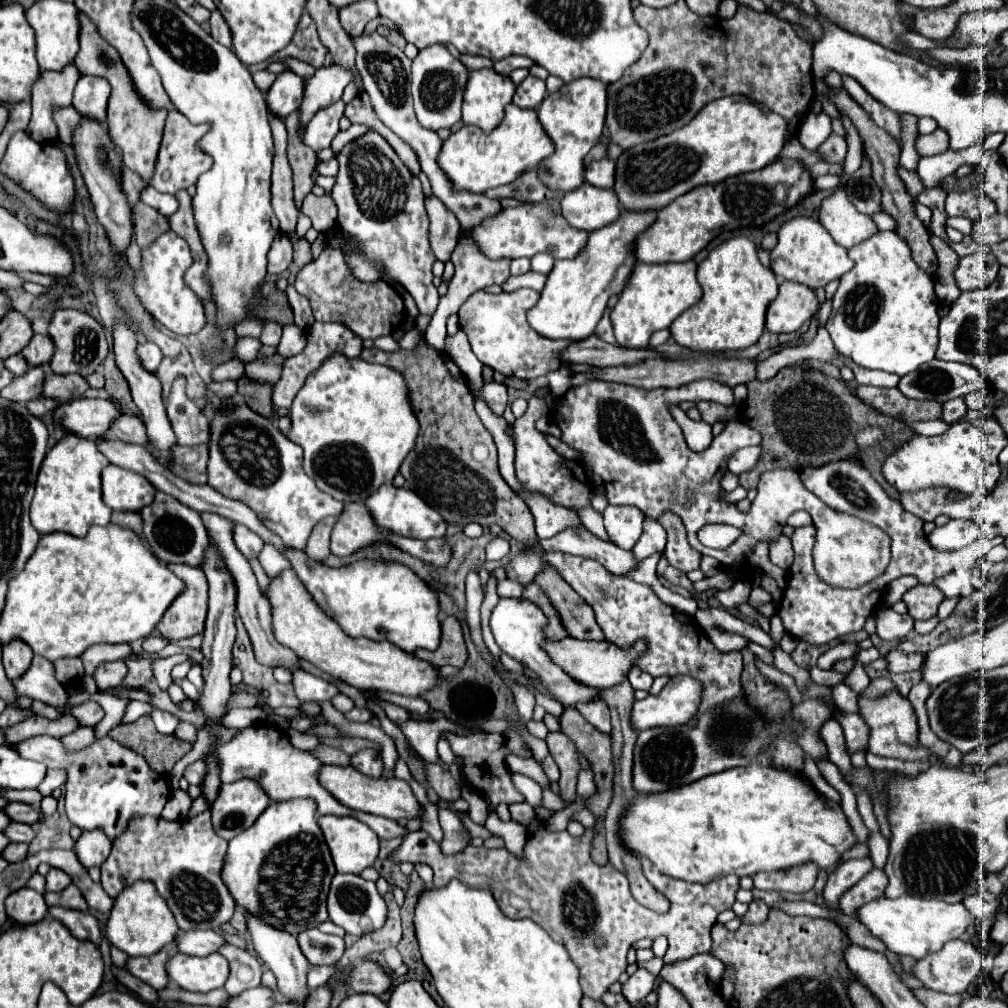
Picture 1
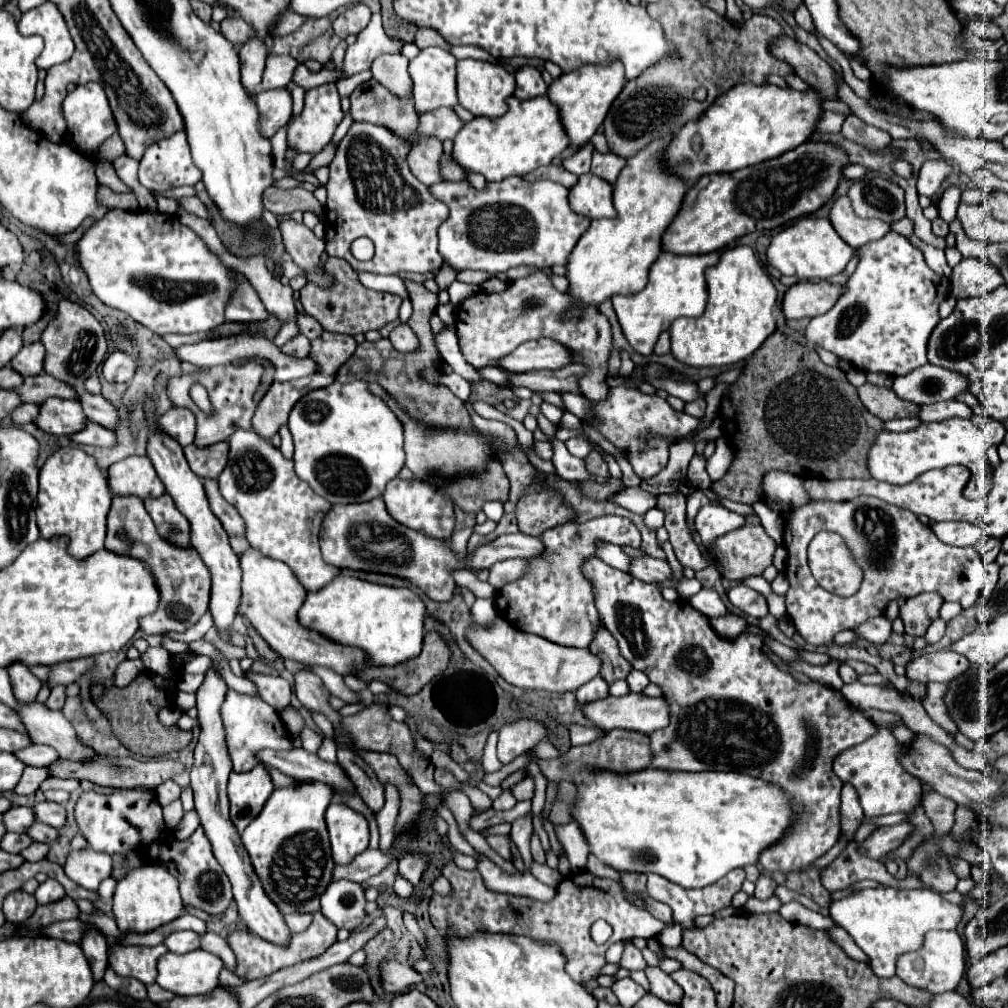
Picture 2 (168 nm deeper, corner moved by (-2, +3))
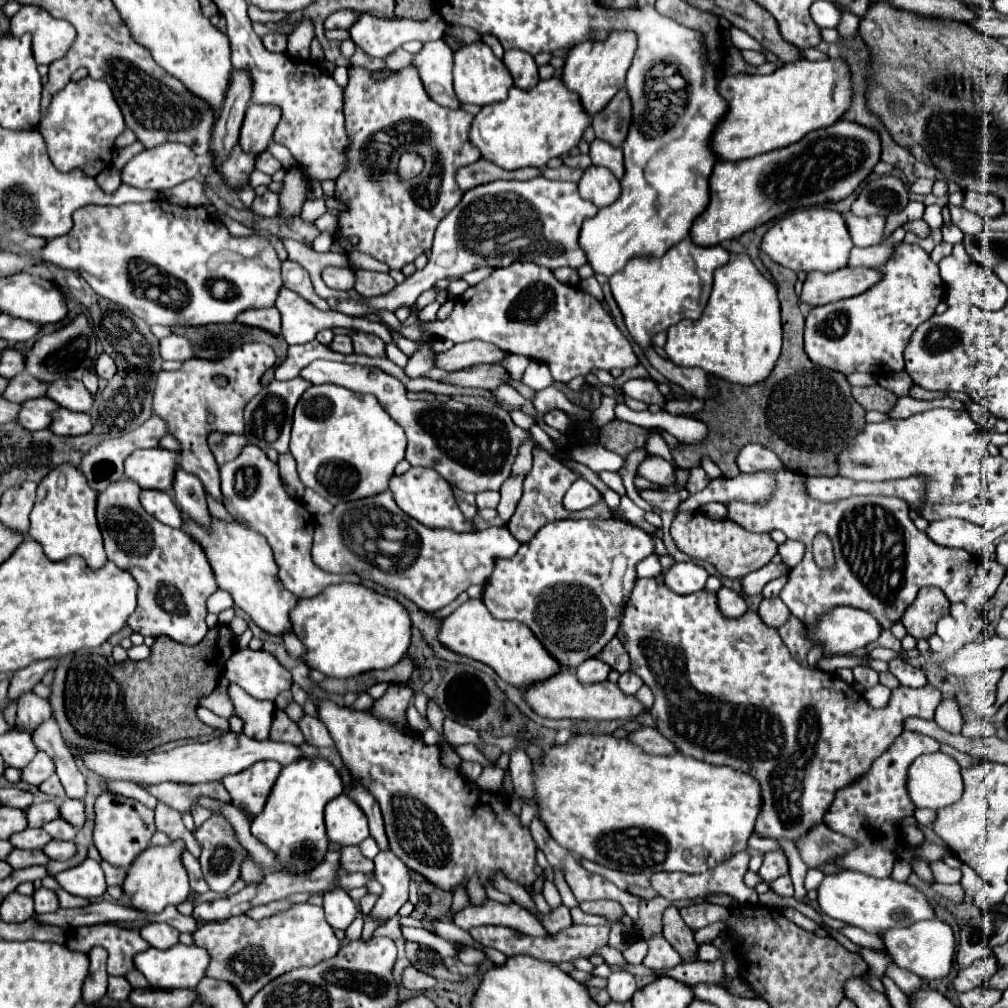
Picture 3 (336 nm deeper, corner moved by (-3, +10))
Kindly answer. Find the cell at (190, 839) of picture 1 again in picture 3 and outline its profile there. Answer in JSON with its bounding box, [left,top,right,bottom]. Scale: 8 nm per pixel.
[193,814,247,894]

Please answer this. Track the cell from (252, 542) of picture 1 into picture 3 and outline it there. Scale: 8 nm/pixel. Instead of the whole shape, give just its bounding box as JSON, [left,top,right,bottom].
[153,344,275,502]

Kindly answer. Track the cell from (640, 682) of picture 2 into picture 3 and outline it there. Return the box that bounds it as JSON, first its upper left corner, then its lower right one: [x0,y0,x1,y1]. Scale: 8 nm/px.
[617,672,643,696]

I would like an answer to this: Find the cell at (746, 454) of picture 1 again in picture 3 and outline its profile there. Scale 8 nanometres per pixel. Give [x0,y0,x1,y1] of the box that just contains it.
[725,444,971,630]

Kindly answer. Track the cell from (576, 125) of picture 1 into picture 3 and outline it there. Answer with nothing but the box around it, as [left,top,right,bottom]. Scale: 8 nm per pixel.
[561,30,635,114]

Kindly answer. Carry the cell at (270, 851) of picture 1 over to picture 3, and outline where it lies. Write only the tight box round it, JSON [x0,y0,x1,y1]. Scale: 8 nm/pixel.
[251,756,343,872]

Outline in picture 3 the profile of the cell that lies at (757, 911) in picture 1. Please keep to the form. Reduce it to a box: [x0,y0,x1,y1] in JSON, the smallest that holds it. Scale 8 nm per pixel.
[759,848,789,882]

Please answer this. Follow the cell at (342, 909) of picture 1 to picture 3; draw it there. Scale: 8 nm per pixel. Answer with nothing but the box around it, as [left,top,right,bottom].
[323,888,357,930]

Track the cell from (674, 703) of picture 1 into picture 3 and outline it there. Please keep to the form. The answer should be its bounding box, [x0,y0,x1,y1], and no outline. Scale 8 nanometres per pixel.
[523,670,643,720]

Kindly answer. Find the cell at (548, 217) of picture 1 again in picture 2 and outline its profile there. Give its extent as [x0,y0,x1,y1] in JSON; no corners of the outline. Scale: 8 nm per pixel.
[430,177,590,275]

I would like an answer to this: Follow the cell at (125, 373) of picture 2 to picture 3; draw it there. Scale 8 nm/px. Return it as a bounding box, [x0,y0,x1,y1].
[95,354,115,380]

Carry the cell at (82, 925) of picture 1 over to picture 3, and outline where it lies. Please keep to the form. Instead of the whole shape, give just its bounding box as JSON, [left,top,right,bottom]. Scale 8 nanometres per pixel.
[81,948,107,1004]

